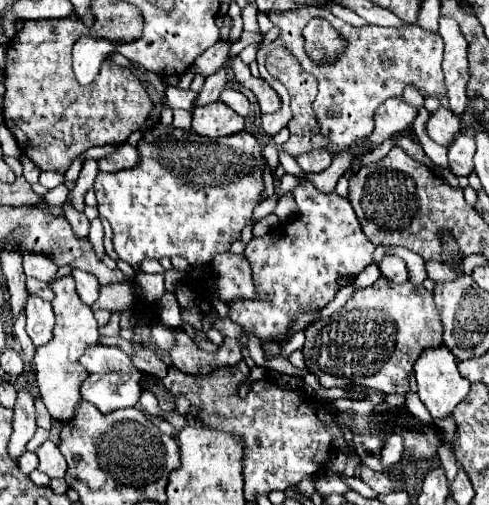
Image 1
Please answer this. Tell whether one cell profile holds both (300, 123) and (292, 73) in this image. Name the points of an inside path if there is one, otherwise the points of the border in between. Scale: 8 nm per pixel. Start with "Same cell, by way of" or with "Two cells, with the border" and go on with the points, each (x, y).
Same cell, by way of (298, 90)

